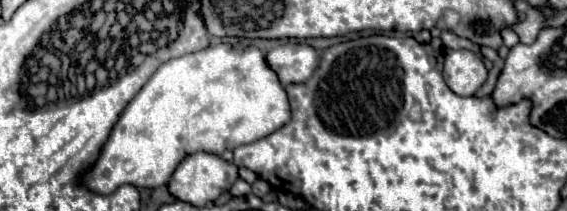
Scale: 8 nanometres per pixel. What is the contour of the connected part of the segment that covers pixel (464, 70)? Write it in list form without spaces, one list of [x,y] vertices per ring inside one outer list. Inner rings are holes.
[[[445,51],[443,77],[453,93],[461,97],[471,97],[487,81],[487,69],[481,57],[473,51]]]

